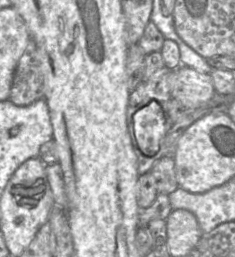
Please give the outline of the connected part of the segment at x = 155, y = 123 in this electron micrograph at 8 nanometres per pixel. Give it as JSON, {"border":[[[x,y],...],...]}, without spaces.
{"border":[[[151,101],[135,113],[134,137],[144,155],[154,156],[160,150],[165,123],[163,110],[157,101]]]}

